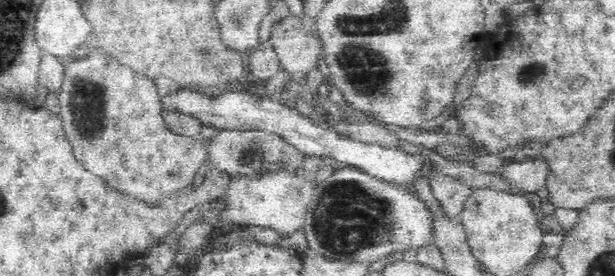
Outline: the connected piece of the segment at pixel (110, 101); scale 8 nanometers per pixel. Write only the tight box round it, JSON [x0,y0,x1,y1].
[59,47,208,203]

